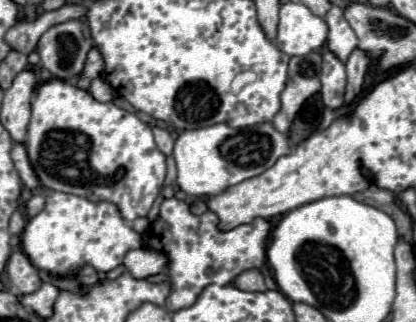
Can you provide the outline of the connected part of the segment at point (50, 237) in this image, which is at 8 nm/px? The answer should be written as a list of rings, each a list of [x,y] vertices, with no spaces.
[[[47,191],[43,211],[25,225],[21,247],[37,269],[47,271],[51,277],[73,277],[87,265],[97,273],[119,267],[127,251],[141,247],[141,235],[125,223],[115,203],[91,203],[73,193]]]

